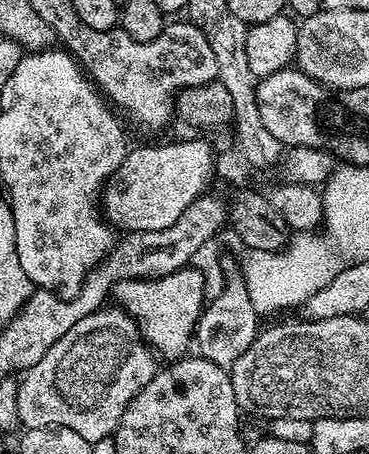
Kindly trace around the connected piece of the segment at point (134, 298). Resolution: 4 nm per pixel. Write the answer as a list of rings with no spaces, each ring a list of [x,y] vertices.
[[[184,268],[160,278],[130,278],[115,285],[113,298],[135,319],[144,342],[160,359],[178,360],[193,346],[193,335],[205,307],[205,280],[201,271]]]

